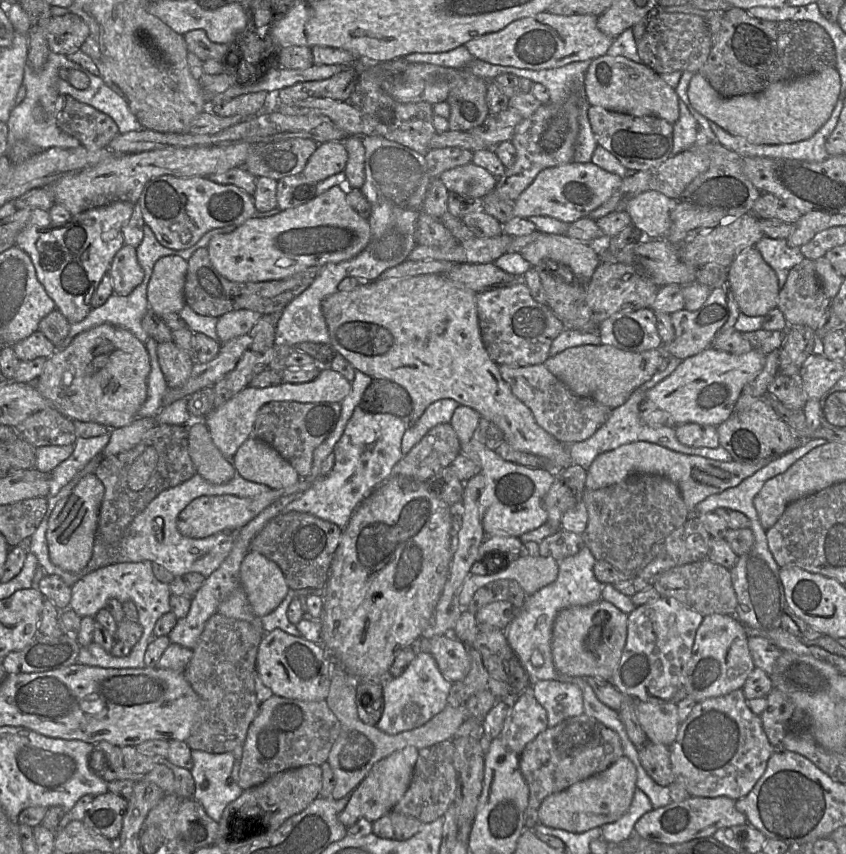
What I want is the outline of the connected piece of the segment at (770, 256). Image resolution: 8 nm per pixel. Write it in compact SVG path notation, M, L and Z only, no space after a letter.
M764 235L755 244L755 248L776 273L780 289L785 284L789 271L805 259L800 247L789 247L786 239L772 239Z

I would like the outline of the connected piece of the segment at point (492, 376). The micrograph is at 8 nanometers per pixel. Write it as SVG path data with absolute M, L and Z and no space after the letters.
M426 274L414 277L401 278L386 278L377 279L371 282L361 282L355 289L351 291L337 291L334 294L326 297L322 301L322 312L325 317L327 328L330 336L330 344L335 351L343 356L355 370L361 371L370 376L372 379L381 379L387 382L396 383L400 396L405 398L405 409L408 411L410 402L413 402L412 407L412 425L413 426L419 418L423 415L426 408L433 402L440 399L452 399L460 405L468 406L479 413L479 415L497 425L503 432L503 440L508 443L513 449L528 452L539 456L545 460L543 467L553 475L557 472L570 467L574 464L568 452L568 445L558 441L555 437L547 433L541 428L531 412L531 410L520 401L512 392L507 383L502 379L499 373L499 365L497 365L487 353L479 328L479 319L476 305L476 294L461 285L449 280L446 275Z

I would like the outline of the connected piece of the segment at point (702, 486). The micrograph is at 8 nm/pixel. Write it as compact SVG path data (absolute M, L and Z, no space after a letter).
M639 441L622 445L599 454L586 472L585 489L596 490L619 483L631 474L655 474L667 477L679 488L687 509L695 514L698 503L710 495L719 494L739 485L769 464L774 458L765 458L756 463L721 462L697 455L686 455L654 443Z

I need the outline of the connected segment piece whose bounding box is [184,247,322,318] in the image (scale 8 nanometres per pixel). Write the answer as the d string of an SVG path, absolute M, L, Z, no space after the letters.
M206 247L197 249L187 260L188 268L184 286L185 303L199 315L220 317L230 311L248 309L262 315L282 312L283 309L319 275L322 266L306 270L282 280L263 282L234 282L223 277L212 265Z

